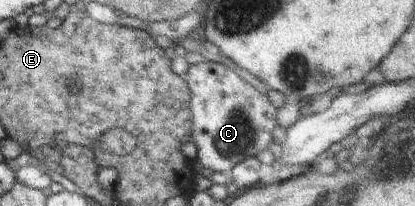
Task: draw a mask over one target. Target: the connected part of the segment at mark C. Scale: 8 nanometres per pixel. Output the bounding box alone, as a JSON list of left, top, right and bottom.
[184,60,278,176]

